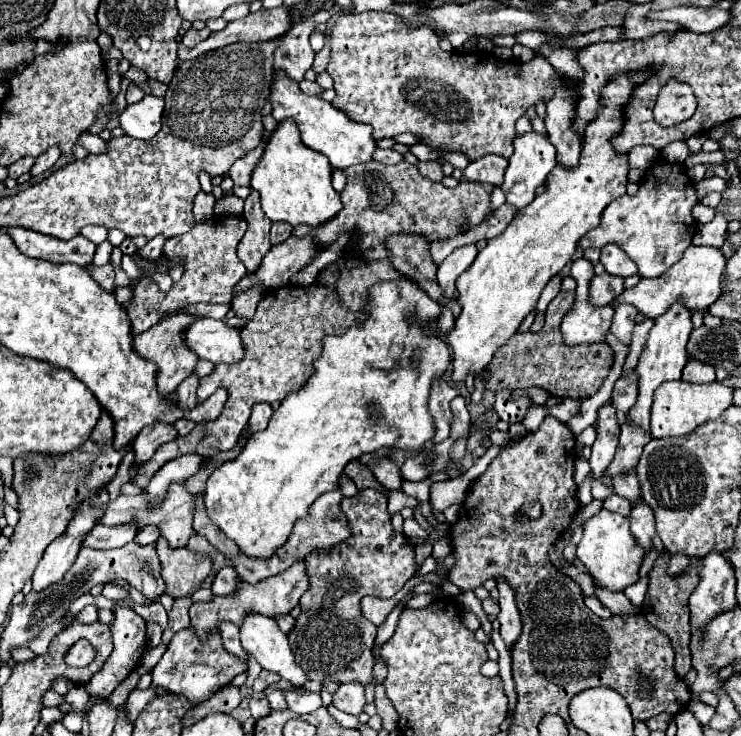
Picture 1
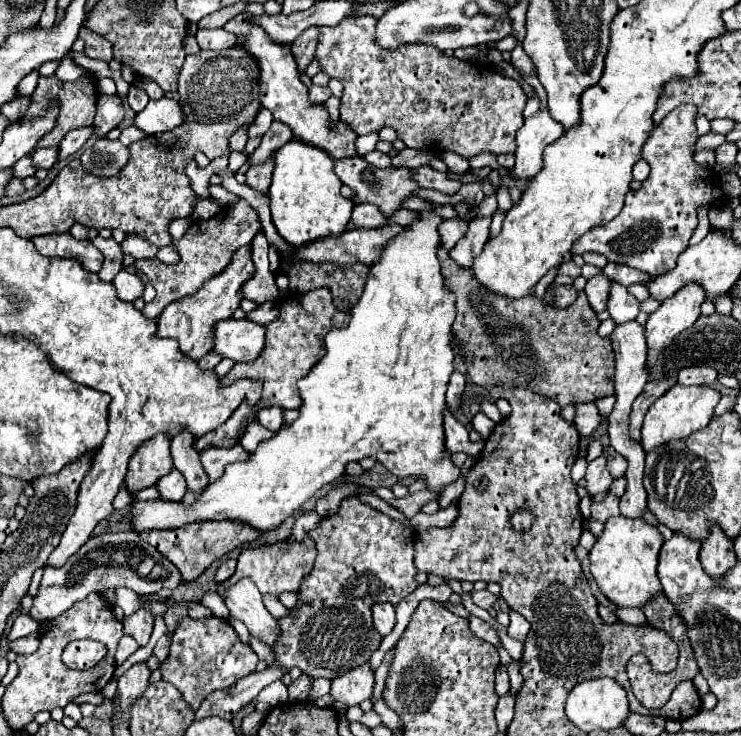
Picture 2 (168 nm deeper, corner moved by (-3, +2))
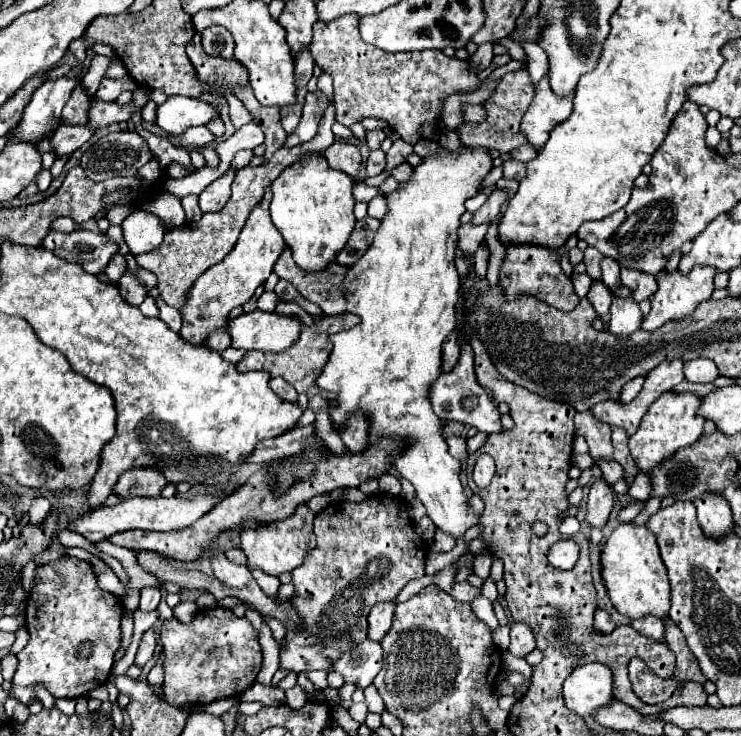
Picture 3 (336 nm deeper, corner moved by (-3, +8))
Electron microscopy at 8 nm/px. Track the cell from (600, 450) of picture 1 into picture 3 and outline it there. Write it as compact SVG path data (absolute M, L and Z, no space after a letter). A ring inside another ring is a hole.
M604 477L596 479L592 485L590 485L590 493L588 493L588 515L586 515L586 521L596 527L596 529L602 529L612 513L612 505L614 505L614 499L612 499L612 489L610 485L604 481Z

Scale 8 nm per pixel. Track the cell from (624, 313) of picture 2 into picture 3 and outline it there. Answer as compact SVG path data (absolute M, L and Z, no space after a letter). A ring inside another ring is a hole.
M604 259L602 261L602 283L608 287L608 289L616 289L620 287L620 265L614 261L614 259Z

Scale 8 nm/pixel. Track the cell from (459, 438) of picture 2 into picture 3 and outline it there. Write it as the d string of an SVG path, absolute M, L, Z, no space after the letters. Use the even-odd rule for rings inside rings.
M450 435L446 441L448 441L448 451L450 451L450 455L454 455L454 457L460 459L460 461L464 461L464 459L468 457L466 439L464 439L464 437L460 437L460 435Z

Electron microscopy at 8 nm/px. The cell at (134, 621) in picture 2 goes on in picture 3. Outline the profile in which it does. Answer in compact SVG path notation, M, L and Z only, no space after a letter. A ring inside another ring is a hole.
M144 587L140 595L140 609L142 611L156 611L160 603L160 589L158 587Z

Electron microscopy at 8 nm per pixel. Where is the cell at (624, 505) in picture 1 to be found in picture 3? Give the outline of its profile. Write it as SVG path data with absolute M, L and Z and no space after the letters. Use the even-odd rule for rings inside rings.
M606 461L606 463L598 463L600 469L602 469L602 475L606 479L608 485L614 485L618 479L624 477L624 467L616 461Z

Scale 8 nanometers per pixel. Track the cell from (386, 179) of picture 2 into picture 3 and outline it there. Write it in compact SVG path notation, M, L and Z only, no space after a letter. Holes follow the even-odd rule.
M332 143L324 155L332 169L344 171L352 179L358 179L358 171L360 171L362 163L360 163L360 149L356 145Z

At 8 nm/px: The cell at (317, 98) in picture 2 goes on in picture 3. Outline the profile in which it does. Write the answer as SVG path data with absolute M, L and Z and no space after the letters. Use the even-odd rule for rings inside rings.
M314 91L314 93L306 93L306 101L302 107L302 117L300 117L300 125L296 127L294 135L288 135L284 147L294 147L300 145L304 141L310 141L316 135L318 123L324 115L328 107L328 99L322 91Z

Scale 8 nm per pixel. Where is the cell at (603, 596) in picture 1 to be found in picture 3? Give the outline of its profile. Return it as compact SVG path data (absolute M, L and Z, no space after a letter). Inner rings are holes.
M646 615L644 619L632 619L630 625L640 631L642 635L650 637L650 639L656 639L656 641L662 641L662 635L664 635L664 623L660 617L654 617L654 615Z

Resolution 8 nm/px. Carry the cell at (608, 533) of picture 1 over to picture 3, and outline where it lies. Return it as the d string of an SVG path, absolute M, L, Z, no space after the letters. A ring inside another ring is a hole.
M620 523L612 531L612 535L608 537L602 549L600 565L602 565L602 581L606 585L608 597L622 615L630 619L640 619L644 615L662 617L668 613L670 609L668 575L660 559L656 539L650 533L650 529L646 529L646 525Z

